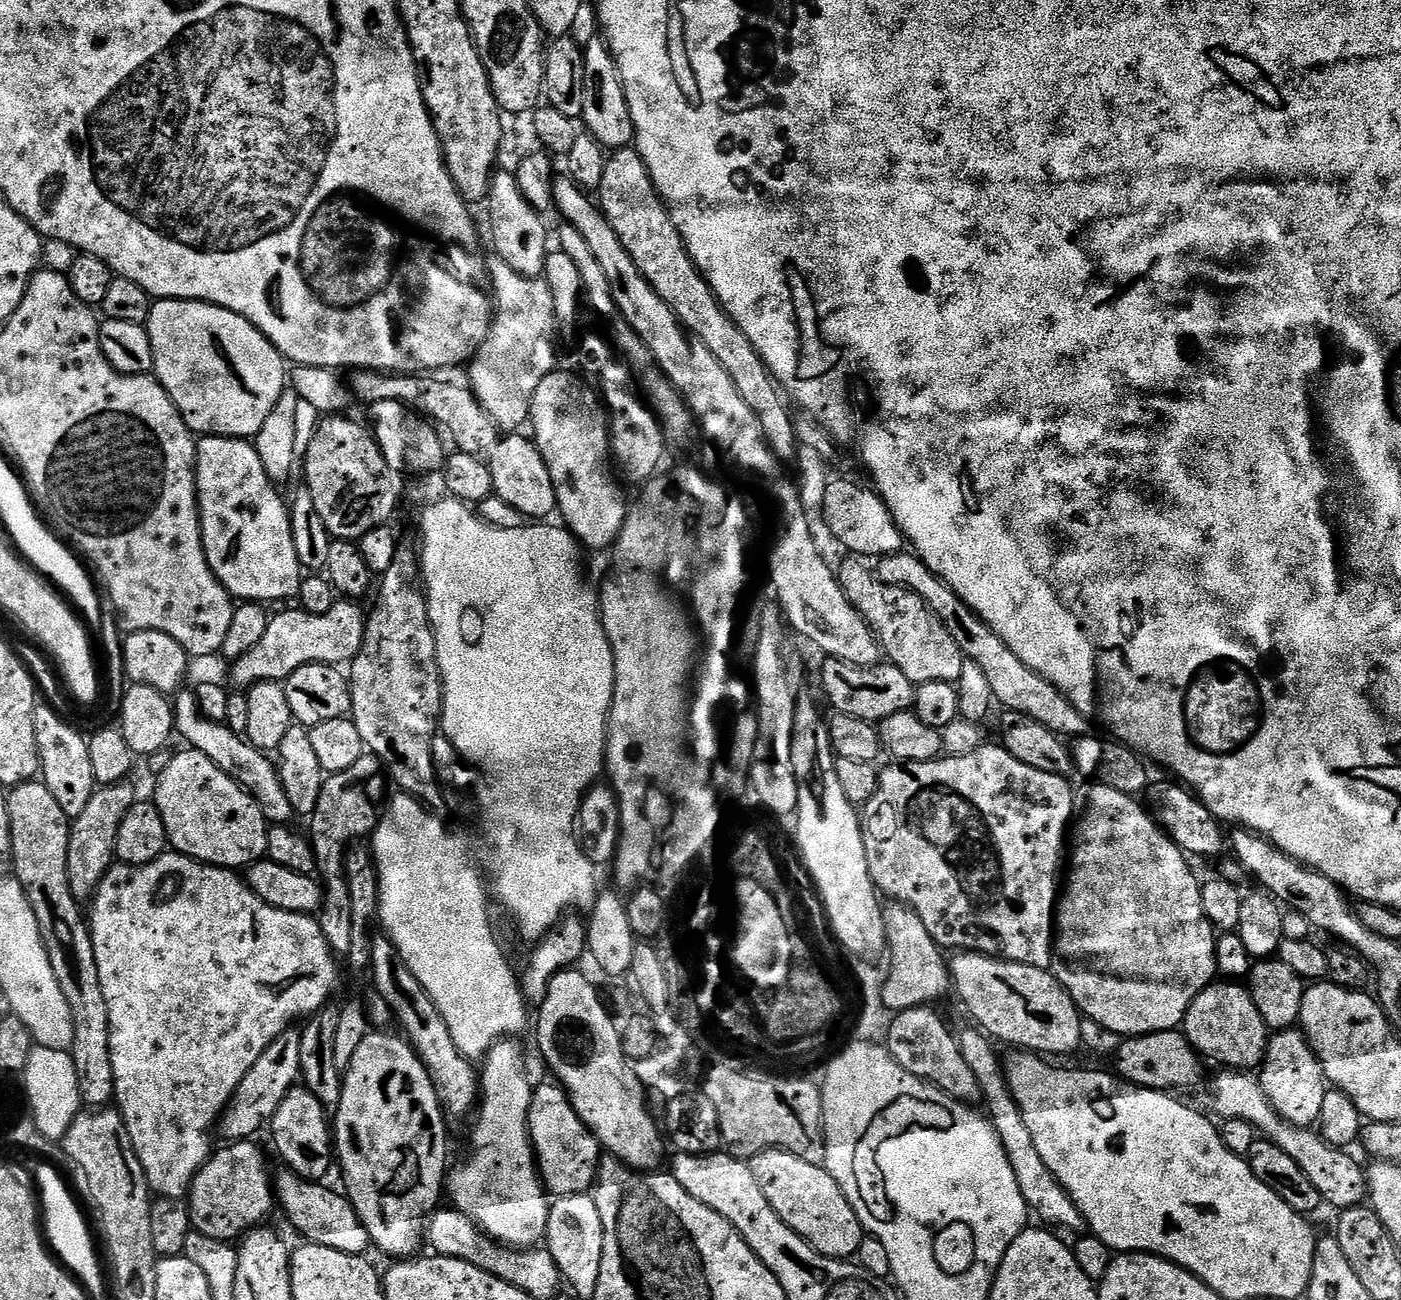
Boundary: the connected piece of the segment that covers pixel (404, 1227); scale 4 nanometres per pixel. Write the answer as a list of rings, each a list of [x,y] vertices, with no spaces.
[[[369,1031],[368,1035],[362,1038],[361,1045],[355,1051],[348,1071],[343,1073],[342,1079],[343,1088],[339,1107],[334,1112],[334,1152],[338,1157],[338,1168],[344,1171],[344,1180],[349,1184],[349,1188],[346,1188],[346,1195],[356,1205],[356,1213],[362,1218],[372,1243],[377,1249],[380,1247],[386,1255],[396,1256],[392,1258],[415,1257],[421,1251],[421,1249],[419,1250],[420,1243],[422,1246],[426,1240],[426,1221],[437,1210],[438,1205],[441,1203],[439,1202],[440,1196],[442,1200],[442,1193],[446,1188],[446,1173],[449,1171],[450,1163],[448,1164],[448,1128],[444,1125],[444,1118],[446,1119],[445,1109],[441,1105],[426,1066],[420,1060],[419,1053],[400,1034],[391,1036],[388,1032]]]

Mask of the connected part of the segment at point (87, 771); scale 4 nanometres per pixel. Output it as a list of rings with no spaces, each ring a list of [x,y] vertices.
[[[40,702],[34,710],[34,738],[38,742],[40,755],[39,775],[50,790],[52,804],[73,822],[86,809],[86,804],[98,789],[94,762],[90,762],[89,737],[83,736],[78,729],[71,728],[54,709],[47,708],[44,702]]]

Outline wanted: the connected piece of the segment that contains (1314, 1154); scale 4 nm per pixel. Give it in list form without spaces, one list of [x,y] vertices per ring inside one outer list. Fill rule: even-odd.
[[[1220,1070],[1220,1073],[1212,1080],[1212,1108],[1224,1120],[1245,1120],[1256,1127],[1257,1133],[1263,1139],[1274,1142],[1278,1146],[1282,1146],[1282,1150],[1286,1150],[1286,1154],[1290,1154],[1290,1158],[1294,1158],[1294,1162],[1298,1162],[1298,1166],[1302,1166],[1306,1170],[1306,1178],[1310,1178],[1311,1184],[1317,1188],[1321,1201],[1325,1205],[1328,1204],[1335,1210],[1356,1210],[1360,1203],[1368,1200],[1368,1173],[1365,1165],[1360,1165],[1351,1151],[1343,1148],[1336,1148],[1323,1139],[1319,1131],[1312,1128],[1299,1128],[1284,1119],[1279,1112],[1274,1110],[1274,1106],[1266,1098],[1266,1094],[1262,1090],[1259,1079],[1255,1075],[1249,1074],[1244,1070]]]

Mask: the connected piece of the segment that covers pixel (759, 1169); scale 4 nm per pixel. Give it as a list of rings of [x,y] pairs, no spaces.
[[[767,1148],[764,1152],[757,1151],[754,1156],[753,1160],[750,1160],[752,1173],[758,1186],[762,1186],[762,1194],[766,1194],[766,1202],[770,1202],[778,1218],[782,1218],[786,1226],[795,1230],[813,1250],[820,1252],[823,1256],[828,1256],[832,1260],[848,1260],[855,1257],[852,1255],[859,1250],[860,1243],[866,1240],[866,1233],[854,1206],[850,1206],[846,1194],[840,1188],[840,1180],[832,1177],[827,1172],[827,1167],[802,1162],[802,1158],[784,1152],[780,1148]]]

